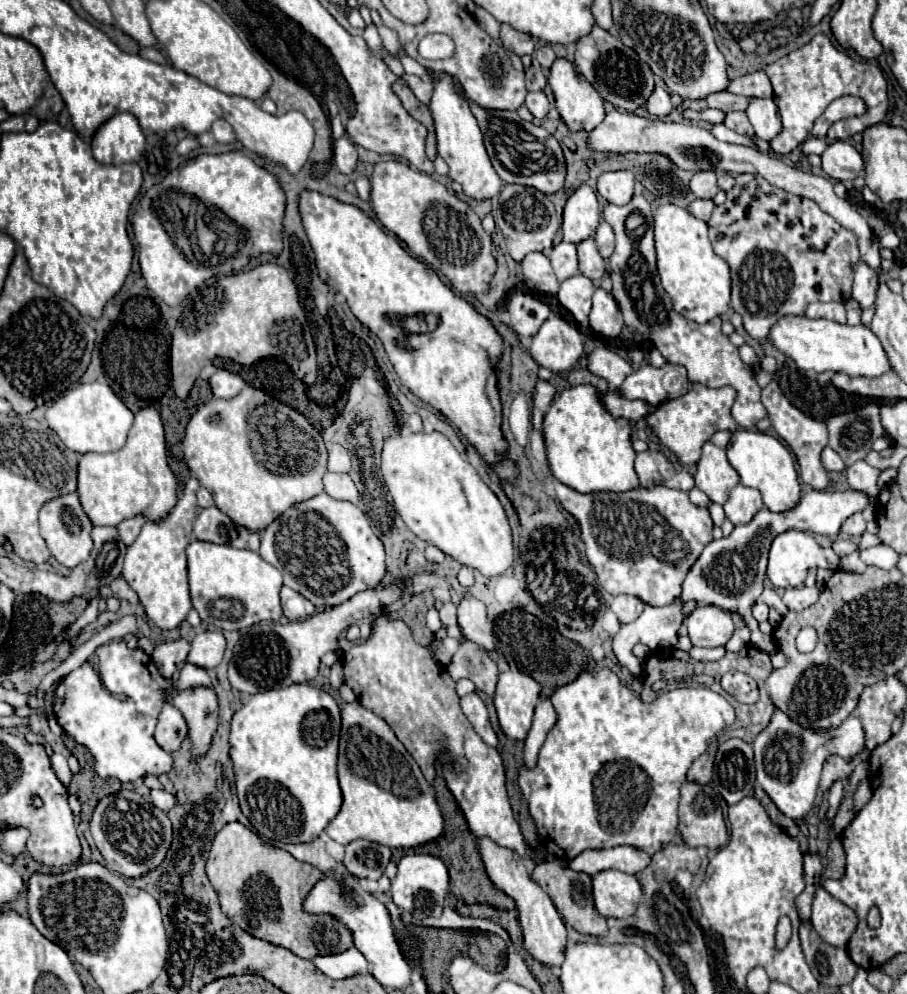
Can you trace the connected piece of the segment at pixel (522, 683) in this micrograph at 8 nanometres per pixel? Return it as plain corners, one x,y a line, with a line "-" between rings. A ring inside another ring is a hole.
512,671
498,675
494,707
500,719
500,727
508,739
526,739
538,697
540,685
530,675

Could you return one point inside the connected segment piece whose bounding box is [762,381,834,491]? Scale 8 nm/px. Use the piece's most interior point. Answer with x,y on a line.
807,436

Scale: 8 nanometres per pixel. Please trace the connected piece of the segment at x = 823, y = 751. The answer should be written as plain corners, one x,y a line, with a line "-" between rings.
776,709
768,727
754,739
752,747
756,757
758,785
770,795
770,799
784,815
802,819
812,809
824,761
830,755
840,755
850,761
860,749
864,749
864,731
856,715
850,715
842,725
834,729
804,729
786,713

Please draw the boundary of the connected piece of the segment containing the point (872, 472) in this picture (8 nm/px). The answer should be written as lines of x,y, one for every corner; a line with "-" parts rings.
856,461
846,471
850,487
856,491
862,491
866,495
872,495
872,497
878,495
878,485
876,485
878,475
880,475
880,471
870,467
866,461

